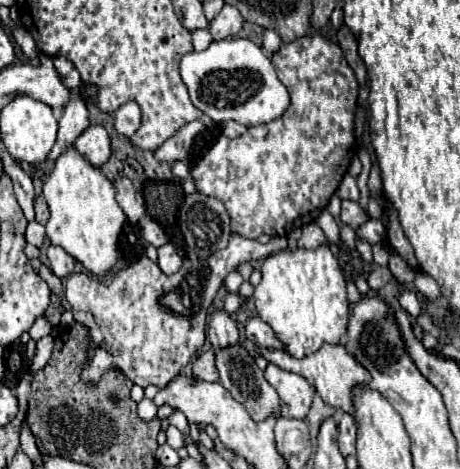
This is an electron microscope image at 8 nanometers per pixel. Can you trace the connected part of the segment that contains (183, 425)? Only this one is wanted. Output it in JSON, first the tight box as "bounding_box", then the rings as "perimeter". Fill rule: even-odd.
{"bounding_box":[169,409,189,435],"perimeter":[[[179,409],[169,417],[169,423],[175,425],[183,435],[189,435],[189,421],[185,419],[185,415],[183,415]]]}

